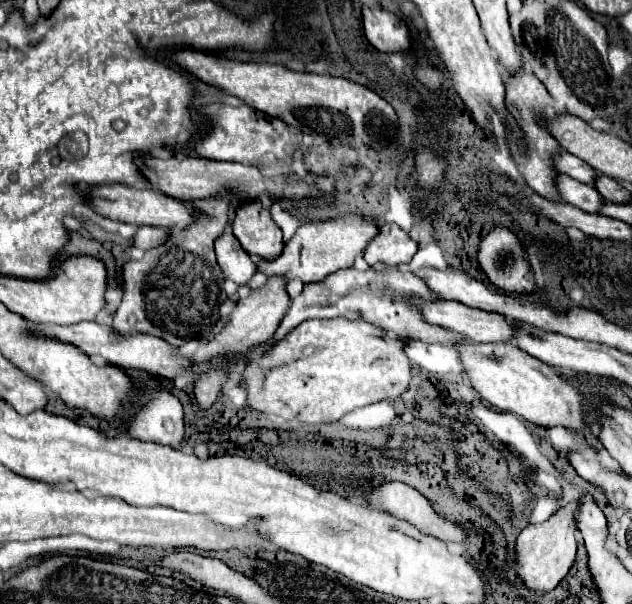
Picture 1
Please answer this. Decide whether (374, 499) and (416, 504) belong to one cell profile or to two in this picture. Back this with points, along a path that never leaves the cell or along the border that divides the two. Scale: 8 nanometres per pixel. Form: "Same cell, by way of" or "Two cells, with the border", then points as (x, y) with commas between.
Same cell, by way of (396, 499)

